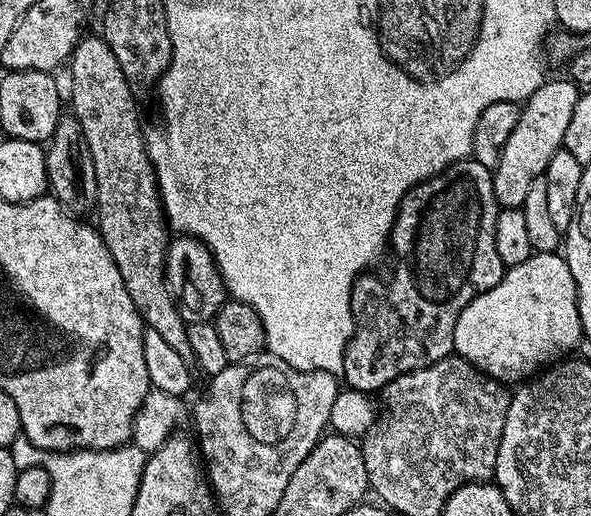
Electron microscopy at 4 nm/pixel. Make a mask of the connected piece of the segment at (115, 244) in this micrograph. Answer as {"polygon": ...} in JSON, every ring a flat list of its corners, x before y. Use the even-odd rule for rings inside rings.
{"polygon":[[81,36,70,58,72,65,72,109,80,124,83,148,94,159,96,221,101,239,106,243,134,307,147,328,155,331,182,359,192,361,188,322,182,319,175,299,164,278,170,230,160,202,156,173,148,157,146,133,140,130,134,86,118,67,114,51,103,36]]}

